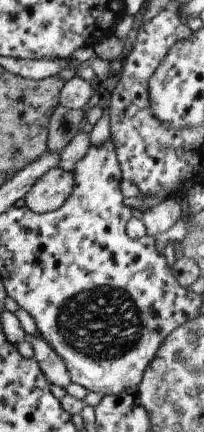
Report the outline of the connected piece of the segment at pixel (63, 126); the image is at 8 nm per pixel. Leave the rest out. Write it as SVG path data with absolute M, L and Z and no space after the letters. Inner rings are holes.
M60 105L54 108L47 121L47 149L59 153L64 145L80 131L84 122L83 110L71 110Z

